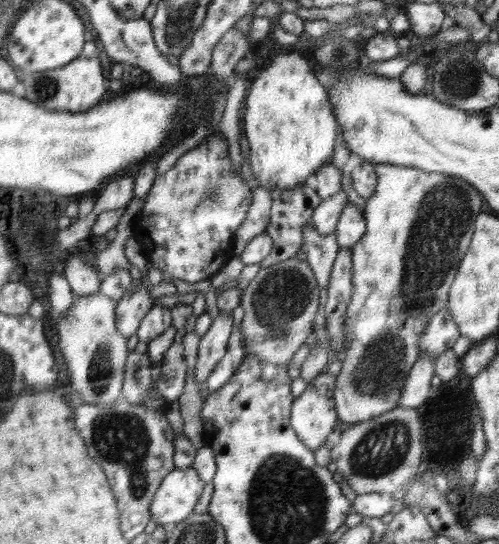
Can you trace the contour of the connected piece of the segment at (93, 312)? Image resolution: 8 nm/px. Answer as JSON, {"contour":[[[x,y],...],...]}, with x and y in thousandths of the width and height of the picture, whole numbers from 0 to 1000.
{"contour":[[[202,535],[146,550],[142,566],[110,597],[120,645],[134,671],[142,711],[168,741],[220,748],[236,737],[246,711],[251,671],[259,654],[255,623],[232,601],[232,559]]]}

